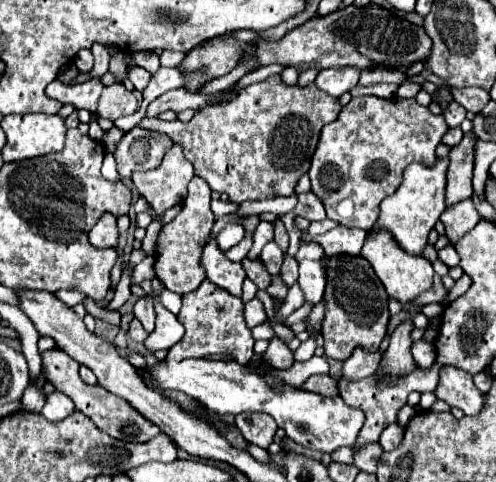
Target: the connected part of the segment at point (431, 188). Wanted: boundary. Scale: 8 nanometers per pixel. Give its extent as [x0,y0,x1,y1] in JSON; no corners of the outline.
[374,158,448,256]

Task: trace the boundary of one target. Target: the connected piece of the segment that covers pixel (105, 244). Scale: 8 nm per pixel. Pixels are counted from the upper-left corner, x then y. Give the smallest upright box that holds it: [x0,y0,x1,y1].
[88,214,118,248]

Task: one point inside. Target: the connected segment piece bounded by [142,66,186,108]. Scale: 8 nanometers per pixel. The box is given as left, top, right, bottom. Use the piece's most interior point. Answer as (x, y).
(165, 79)

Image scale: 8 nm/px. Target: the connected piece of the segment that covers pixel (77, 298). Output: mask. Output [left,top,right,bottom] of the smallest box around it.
[56,290,86,308]

